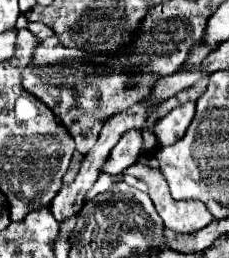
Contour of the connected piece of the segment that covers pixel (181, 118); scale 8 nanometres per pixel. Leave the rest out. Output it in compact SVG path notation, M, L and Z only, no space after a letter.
M187 101L187 103L179 105L179 107L175 107L163 119L159 119L157 125L153 127L153 133L157 133L157 137L159 137L163 147L173 145L175 141L179 141L185 135L193 115L195 115L195 103Z

